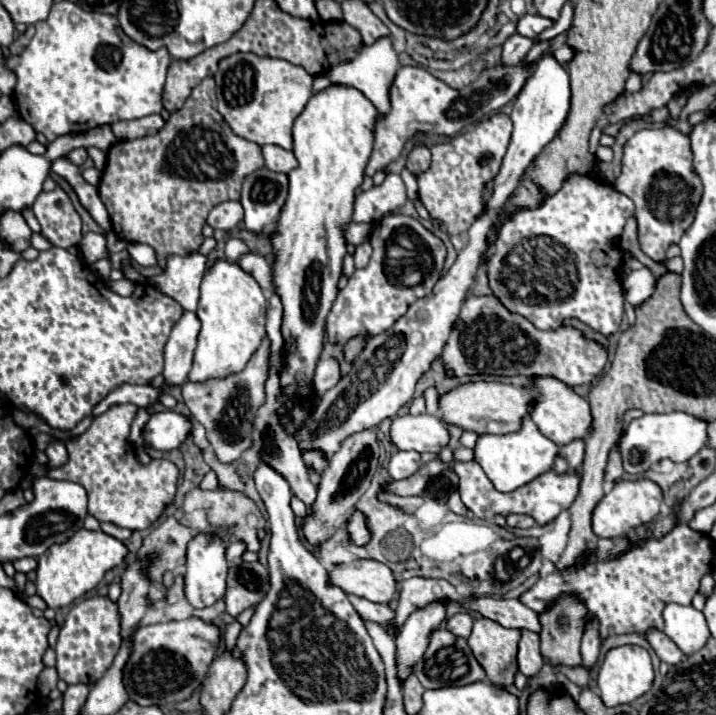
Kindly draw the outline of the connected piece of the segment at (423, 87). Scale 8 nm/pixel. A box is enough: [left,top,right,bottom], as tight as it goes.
[365,64,531,176]

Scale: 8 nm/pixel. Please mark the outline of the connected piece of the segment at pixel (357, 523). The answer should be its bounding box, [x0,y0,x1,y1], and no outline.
[347,512,369,546]

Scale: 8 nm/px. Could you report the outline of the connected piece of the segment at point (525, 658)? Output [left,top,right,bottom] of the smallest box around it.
[517,630,543,678]

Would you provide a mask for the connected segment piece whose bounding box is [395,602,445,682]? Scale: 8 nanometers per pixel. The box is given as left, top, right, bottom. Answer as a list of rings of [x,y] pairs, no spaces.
[[[433,602],[425,608],[419,608],[409,616],[409,620],[403,624],[399,634],[395,636],[397,644],[397,676],[401,676],[401,682],[407,680],[407,676],[413,672],[417,660],[423,656],[431,632],[441,626],[445,620],[445,604]]]

